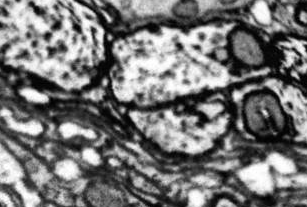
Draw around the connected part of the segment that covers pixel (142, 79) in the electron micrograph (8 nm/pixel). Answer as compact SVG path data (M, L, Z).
M209 21L189 29L177 25L143 27L127 35L117 35L109 45L107 77L111 81L111 97L127 107L157 107L169 105L179 99L203 97L213 91L227 91L229 87L245 81L257 81L273 73L273 67L243 67L239 61L229 59L225 63L213 57L211 47L229 47L229 37L241 23L237 21Z

